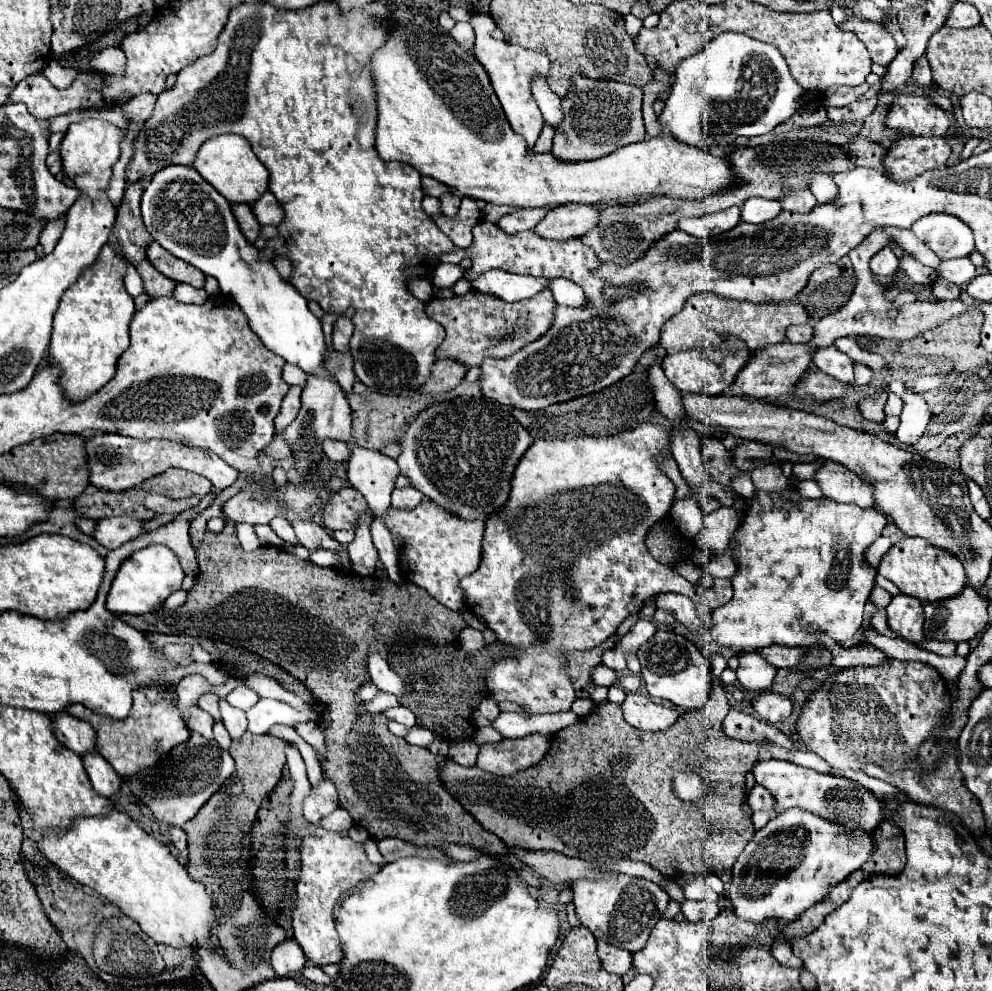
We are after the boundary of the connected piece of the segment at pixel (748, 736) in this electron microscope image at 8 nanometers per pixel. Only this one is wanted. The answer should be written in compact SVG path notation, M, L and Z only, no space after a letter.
M731 709L729 715L723 721L723 731L727 737L737 739L737 741L747 741L747 743L769 743L769 745L779 745L785 747L789 751L795 749L795 745L791 743L791 739L781 733L775 725L763 723L759 719L755 719L753 715L747 715L743 711Z

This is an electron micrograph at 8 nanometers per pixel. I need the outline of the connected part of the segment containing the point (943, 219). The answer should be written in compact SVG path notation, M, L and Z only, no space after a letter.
M945 213L921 217L915 221L911 231L943 261L969 257L975 251L971 227Z

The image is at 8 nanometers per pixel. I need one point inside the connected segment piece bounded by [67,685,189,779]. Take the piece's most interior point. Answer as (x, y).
(154, 726)

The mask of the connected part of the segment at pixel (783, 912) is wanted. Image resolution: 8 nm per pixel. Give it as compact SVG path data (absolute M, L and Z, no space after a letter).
M793 807L775 815L745 845L733 867L727 897L731 897L731 907L743 921L795 921L805 909L819 903L833 885L861 869L873 853L873 833L859 827L849 831L841 823Z

